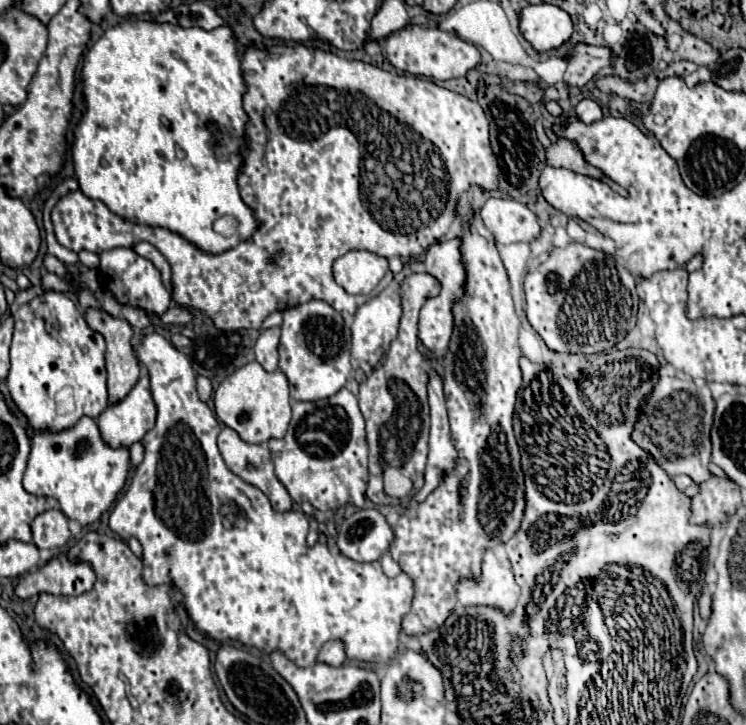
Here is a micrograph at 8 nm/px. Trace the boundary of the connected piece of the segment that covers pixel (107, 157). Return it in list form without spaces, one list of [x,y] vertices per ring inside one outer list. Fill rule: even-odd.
[[[137,19],[137,21],[119,23],[117,27],[105,31],[87,51],[87,55],[83,59],[83,85],[85,85],[87,113],[83,115],[83,119],[79,121],[79,125],[75,129],[75,143],[73,143],[75,177],[79,181],[79,189],[83,191],[83,195],[103,201],[113,213],[117,213],[129,221],[169,229],[169,231],[185,237],[189,243],[193,243],[201,251],[213,253],[213,255],[237,247],[241,241],[249,239],[257,231],[259,221],[255,219],[253,211],[241,201],[239,189],[237,189],[237,175],[239,175],[239,167],[243,163],[241,147],[245,147],[245,123],[249,121],[249,117],[243,111],[243,93],[247,91],[247,85],[243,79],[243,71],[241,71],[241,53],[239,53],[237,39],[235,39],[235,33],[231,31],[231,27],[221,25],[211,31],[205,31],[201,27],[185,29],[185,27],[171,25],[171,23],[155,23],[153,19]],[[209,123],[213,123],[217,131],[207,131]],[[217,213],[231,213],[233,217],[239,219],[239,229],[235,231],[233,237],[221,237],[213,231],[211,225],[213,225],[213,219]]]

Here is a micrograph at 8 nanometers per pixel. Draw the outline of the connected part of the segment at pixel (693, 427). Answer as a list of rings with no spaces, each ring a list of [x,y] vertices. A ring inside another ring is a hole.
[[[659,377],[653,391],[647,395],[645,403],[639,407],[641,415],[633,425],[631,439],[669,473],[669,475],[689,475],[695,483],[709,479],[707,463],[711,461],[711,423],[715,401],[711,391],[697,387],[693,381],[683,381],[677,377]]]

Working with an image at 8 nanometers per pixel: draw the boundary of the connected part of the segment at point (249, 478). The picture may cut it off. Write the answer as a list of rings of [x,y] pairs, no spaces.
[[[223,427],[221,433],[219,433],[219,437],[217,437],[217,447],[219,447],[221,455],[223,455],[225,465],[235,475],[239,475],[243,481],[259,487],[269,497],[269,501],[271,501],[271,505],[273,505],[275,511],[289,511],[293,507],[293,501],[291,501],[287,489],[281,485],[281,481],[273,473],[273,461],[271,461],[271,455],[269,455],[267,445],[251,445],[251,443],[245,443],[233,429]]]

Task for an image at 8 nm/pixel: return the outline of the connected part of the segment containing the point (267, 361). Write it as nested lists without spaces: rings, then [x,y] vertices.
[[[279,327],[265,329],[255,343],[255,357],[265,371],[277,371],[279,363]]]

